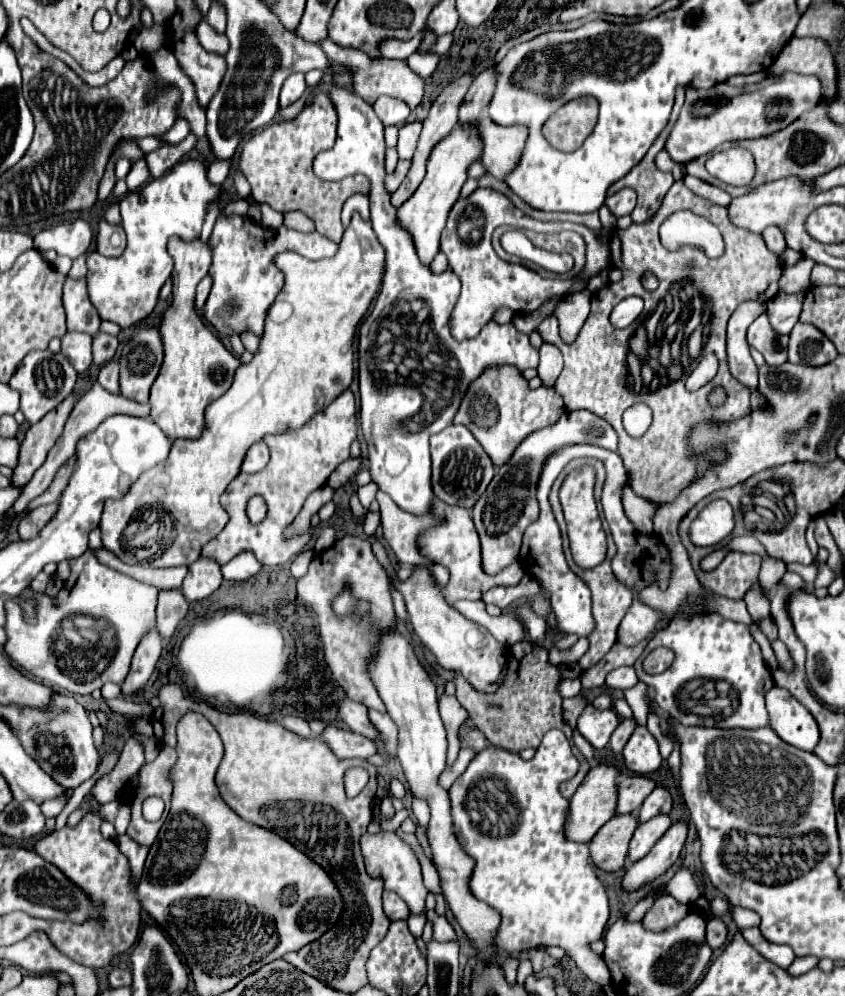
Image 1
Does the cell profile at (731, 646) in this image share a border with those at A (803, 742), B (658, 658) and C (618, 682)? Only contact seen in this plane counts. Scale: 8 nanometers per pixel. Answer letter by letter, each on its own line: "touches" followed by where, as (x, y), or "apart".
A: touches (766, 708)
B: touches (666, 668)
C: touches (636, 673)

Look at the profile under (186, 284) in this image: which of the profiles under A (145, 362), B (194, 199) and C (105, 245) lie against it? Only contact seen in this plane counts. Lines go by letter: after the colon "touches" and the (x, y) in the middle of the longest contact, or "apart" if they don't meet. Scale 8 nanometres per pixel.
A: touches (161, 365)
B: touches (169, 252)
C: apart

